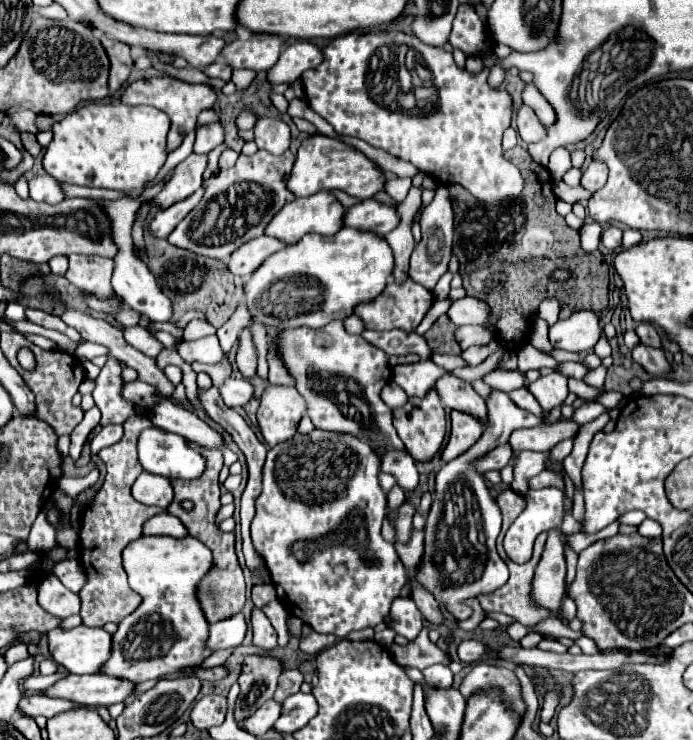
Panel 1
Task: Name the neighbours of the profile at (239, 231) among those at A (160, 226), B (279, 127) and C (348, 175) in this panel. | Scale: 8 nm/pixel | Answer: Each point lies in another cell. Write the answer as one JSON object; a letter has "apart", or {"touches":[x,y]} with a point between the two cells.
{"A":{"touches":[189,212]},"B":{"touches":[273,153]},"C":{"touches":[289,176]}}

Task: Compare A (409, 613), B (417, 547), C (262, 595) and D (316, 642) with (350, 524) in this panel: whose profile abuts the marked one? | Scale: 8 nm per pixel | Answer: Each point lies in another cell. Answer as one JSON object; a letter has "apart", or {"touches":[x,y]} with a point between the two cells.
{"A":{"touches":[390,605]},"B":{"touches":[399,558]},"C":{"touches":[274,590]},"D":{"touches":[319,632]}}

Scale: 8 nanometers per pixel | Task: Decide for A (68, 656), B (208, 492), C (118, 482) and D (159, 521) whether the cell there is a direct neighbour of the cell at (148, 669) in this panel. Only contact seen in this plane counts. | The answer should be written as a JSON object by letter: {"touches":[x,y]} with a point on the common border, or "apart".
{"A":{"touches":[108,655]},"B":{"touches":[203,576]},"C":{"touches":[127,579]},"D":{"touches":[166,535]}}

